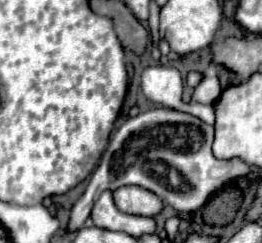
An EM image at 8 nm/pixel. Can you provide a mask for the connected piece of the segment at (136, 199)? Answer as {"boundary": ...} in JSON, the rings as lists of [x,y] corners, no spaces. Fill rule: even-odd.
{"boundary":[[[136,185],[116,189],[112,195],[114,195],[116,207],[118,207],[122,213],[154,217],[156,213],[162,211],[162,201],[160,201],[154,193],[150,193],[150,191],[146,191],[146,189],[138,189]]]}

